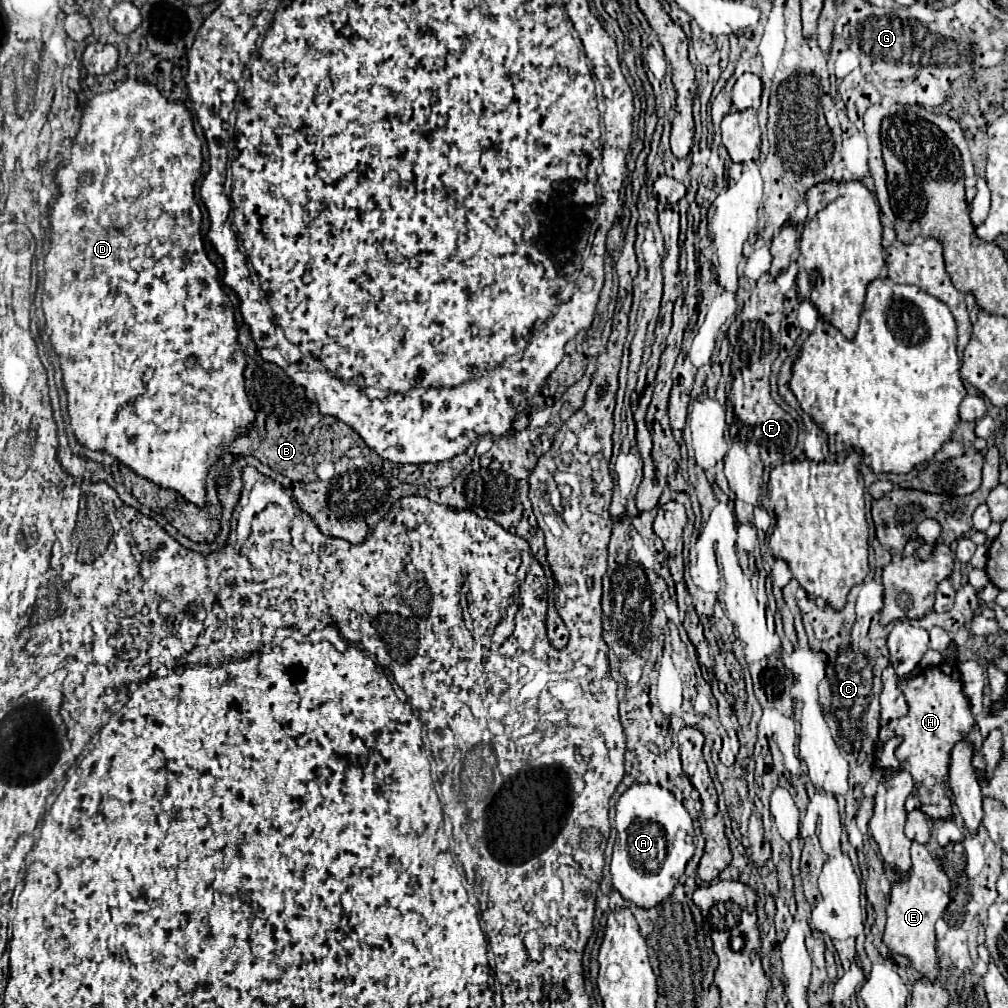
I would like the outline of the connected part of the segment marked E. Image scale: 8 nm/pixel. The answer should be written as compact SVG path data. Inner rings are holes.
M913 842L911 846L911 858L913 866L907 874L903 874L891 888L889 904L887 904L887 928L883 934L885 946L901 956L907 956L913 966L927 976L929 980L935 980L937 966L935 966L935 922L943 916L947 904L949 904L949 890L951 882L947 874L941 870L941 866L931 858L925 846Z

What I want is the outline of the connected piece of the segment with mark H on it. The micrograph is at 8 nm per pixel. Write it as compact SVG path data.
M943 662L939 666L927 668L917 676L899 680L899 688L909 704L909 714L895 722L889 722L879 732L879 744L891 736L901 736L903 742L897 748L897 758L901 766L911 772L915 788L907 798L907 812L923 810L929 818L949 818L951 816L951 790L949 790L949 750L973 728L975 718L971 714L969 700L963 692L961 674L955 664Z

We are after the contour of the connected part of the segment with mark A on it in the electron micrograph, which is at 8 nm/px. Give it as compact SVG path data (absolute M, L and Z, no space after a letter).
M635 782L615 804L617 840L611 860L611 882L629 902L651 908L663 902L675 888L685 864L695 852L695 834L685 806L665 788L651 782Z

